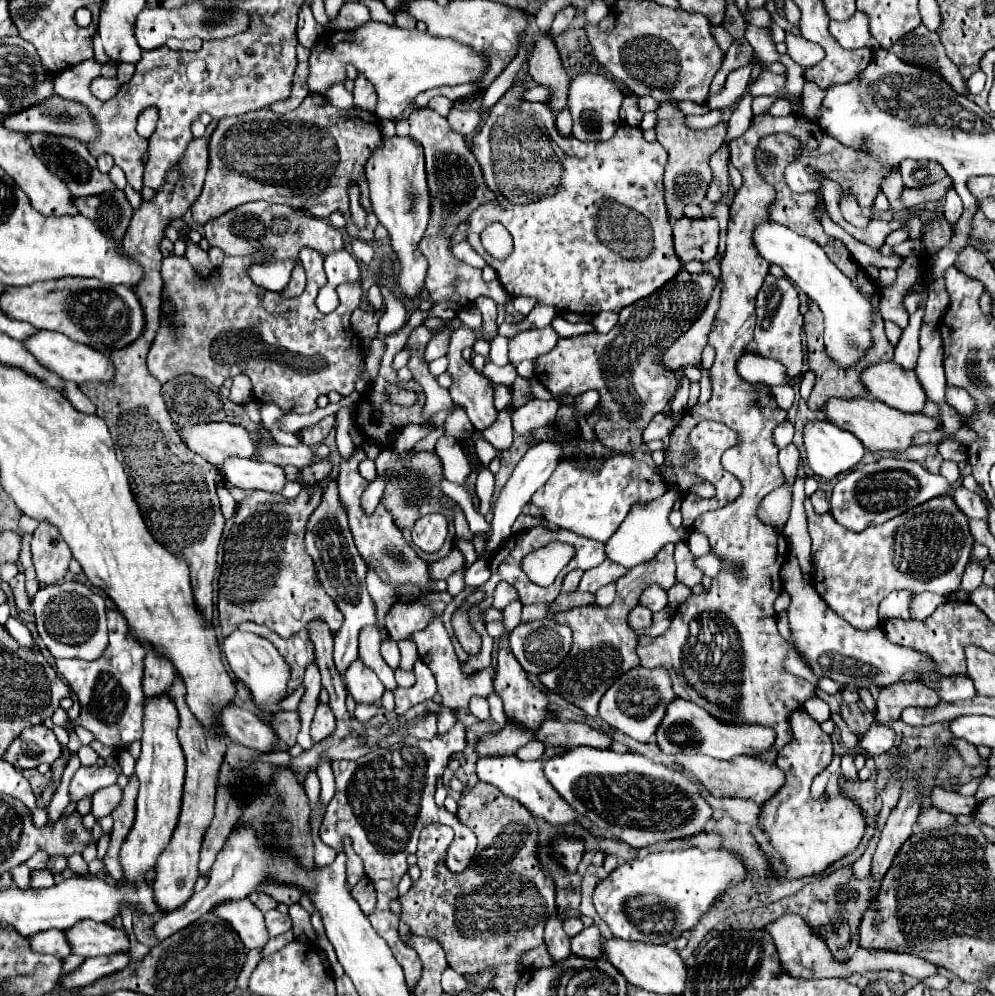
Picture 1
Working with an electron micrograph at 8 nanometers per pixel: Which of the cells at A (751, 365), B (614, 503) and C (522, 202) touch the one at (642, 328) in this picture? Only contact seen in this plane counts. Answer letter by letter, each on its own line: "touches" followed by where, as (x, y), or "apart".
A: apart
B: touches (622, 454)
C: touches (653, 292)

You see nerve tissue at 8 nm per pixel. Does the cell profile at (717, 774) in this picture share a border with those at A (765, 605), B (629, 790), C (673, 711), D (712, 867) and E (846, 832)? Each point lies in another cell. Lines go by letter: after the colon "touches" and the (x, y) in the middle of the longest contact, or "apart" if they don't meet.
A: touches (764, 760)
B: touches (692, 778)
C: touches (713, 757)
D: apart
E: touches (780, 785)

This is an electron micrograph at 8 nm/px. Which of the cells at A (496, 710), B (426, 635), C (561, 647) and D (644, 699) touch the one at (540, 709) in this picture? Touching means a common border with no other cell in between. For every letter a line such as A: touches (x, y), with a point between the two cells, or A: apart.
A: touches (502, 704)
B: touches (493, 680)
C: touches (515, 656)
D: apart

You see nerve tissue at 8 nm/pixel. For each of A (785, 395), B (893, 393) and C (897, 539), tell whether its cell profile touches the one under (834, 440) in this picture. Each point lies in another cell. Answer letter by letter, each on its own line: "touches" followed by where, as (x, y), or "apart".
A: apart
B: apart
C: apart

